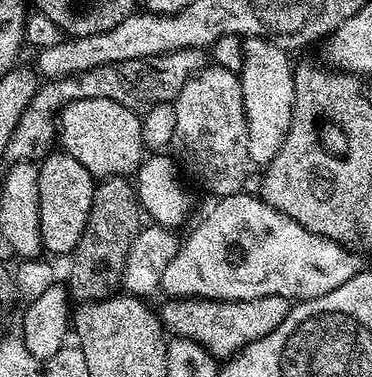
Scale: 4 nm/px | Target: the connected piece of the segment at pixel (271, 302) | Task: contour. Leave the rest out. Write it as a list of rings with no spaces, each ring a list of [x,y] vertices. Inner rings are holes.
[[[267,296],[253,301],[221,301],[217,299],[180,298],[169,299],[161,308],[162,324],[168,332],[182,339],[202,344],[219,361],[225,361],[251,341],[274,332],[290,312],[292,302],[285,296]]]

